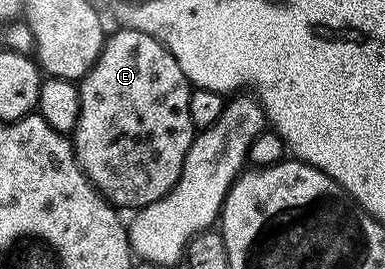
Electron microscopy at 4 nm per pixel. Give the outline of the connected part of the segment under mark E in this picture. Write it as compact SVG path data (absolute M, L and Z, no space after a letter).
M124 27L117 31L105 37L96 62L78 84L82 105L72 133L72 143L78 165L102 199L118 210L137 210L164 198L180 178L184 158L196 135L188 114L192 85L184 70L180 70L180 62L176 62L176 58L172 58L170 51L152 38L152 34Z

